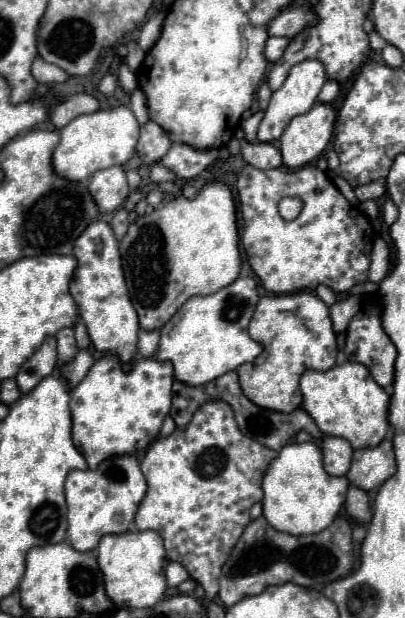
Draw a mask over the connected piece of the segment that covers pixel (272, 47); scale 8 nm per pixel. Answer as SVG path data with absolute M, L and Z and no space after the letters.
M270 37L268 43L266 43L266 57L268 57L268 61L272 61L272 63L278 61L282 57L284 49L288 47L288 43L290 43L288 37Z

